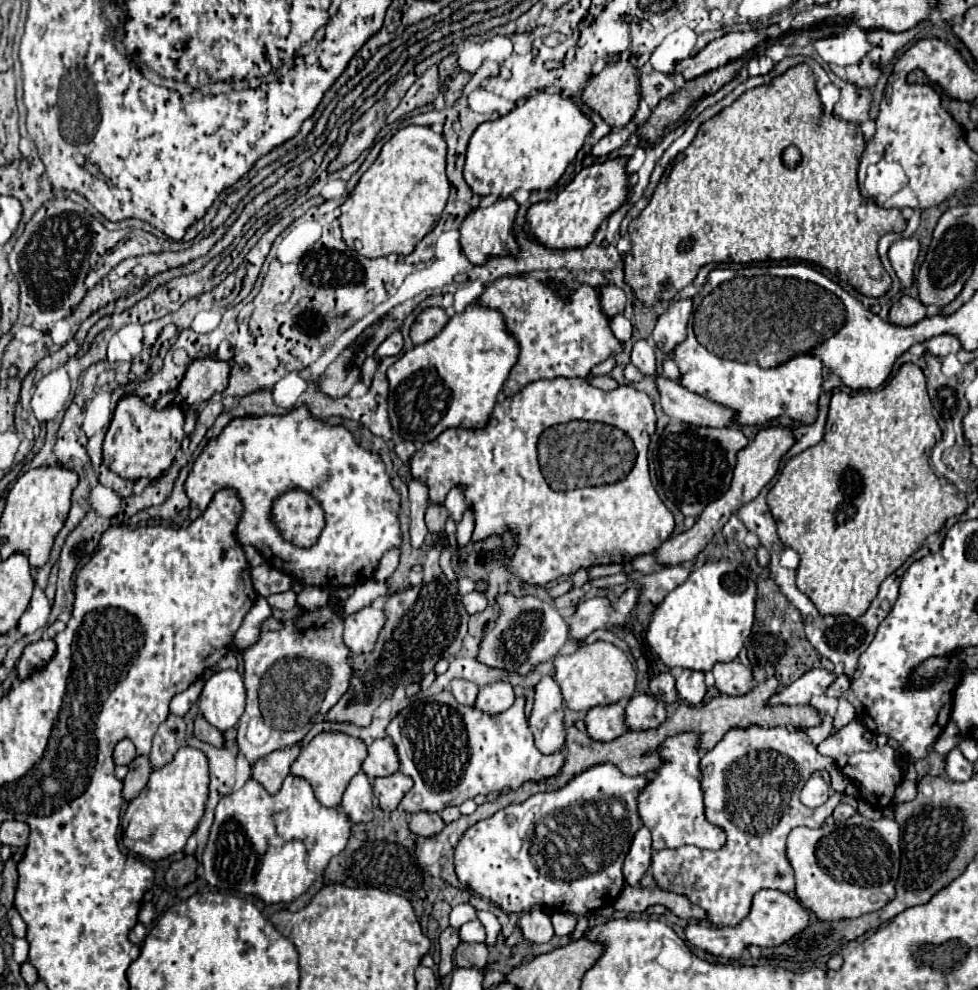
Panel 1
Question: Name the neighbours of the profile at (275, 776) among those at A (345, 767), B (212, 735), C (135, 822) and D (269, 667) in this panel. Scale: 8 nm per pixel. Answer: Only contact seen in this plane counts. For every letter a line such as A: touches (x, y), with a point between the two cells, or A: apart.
A: touches (294, 759)
B: apart
C: apart
D: touches (275, 751)

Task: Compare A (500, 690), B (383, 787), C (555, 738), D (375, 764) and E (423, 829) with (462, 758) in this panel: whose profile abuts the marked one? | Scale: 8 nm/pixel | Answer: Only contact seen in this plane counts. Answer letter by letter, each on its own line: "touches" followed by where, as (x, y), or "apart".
A: touches (498, 713)
B: touches (410, 789)
C: touches (536, 746)
D: touches (396, 750)
E: touches (424, 811)

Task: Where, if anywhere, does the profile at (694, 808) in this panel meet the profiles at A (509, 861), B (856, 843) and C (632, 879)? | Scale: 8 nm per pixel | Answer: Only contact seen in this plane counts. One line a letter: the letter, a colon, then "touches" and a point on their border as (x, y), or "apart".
A: touches (637, 803)
B: apart
C: touches (651, 836)

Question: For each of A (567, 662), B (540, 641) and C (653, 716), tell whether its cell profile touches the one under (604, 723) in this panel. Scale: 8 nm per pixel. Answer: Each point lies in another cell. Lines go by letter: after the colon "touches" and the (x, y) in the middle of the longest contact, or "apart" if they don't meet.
A: touches (605, 704)
B: apart
C: touches (624, 715)

